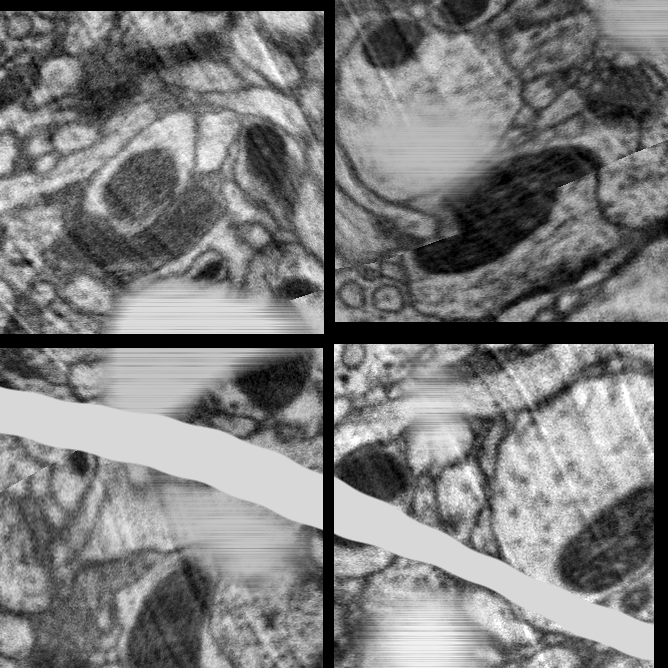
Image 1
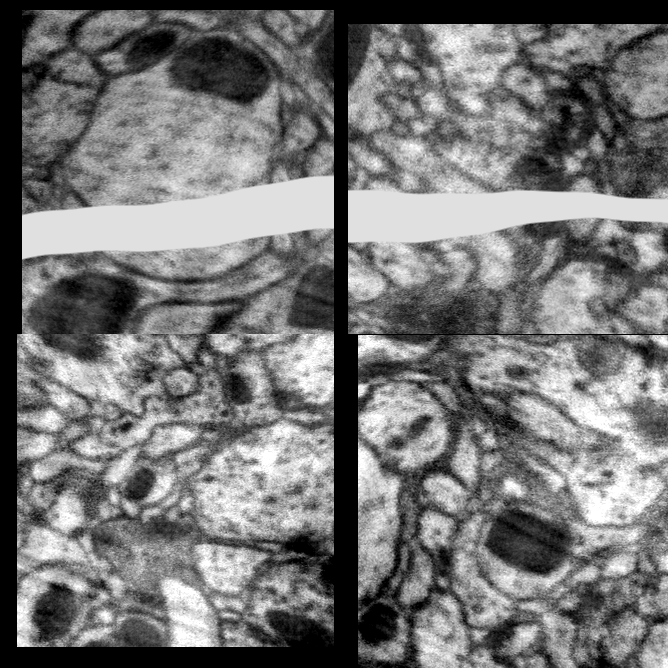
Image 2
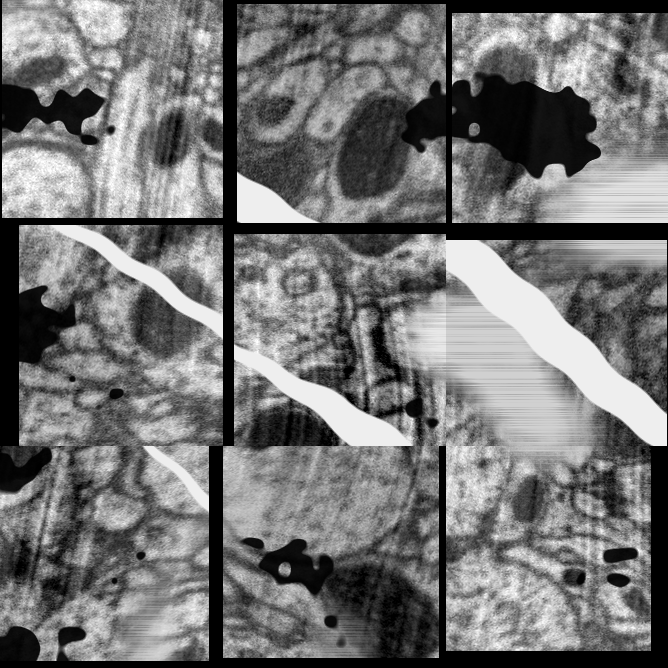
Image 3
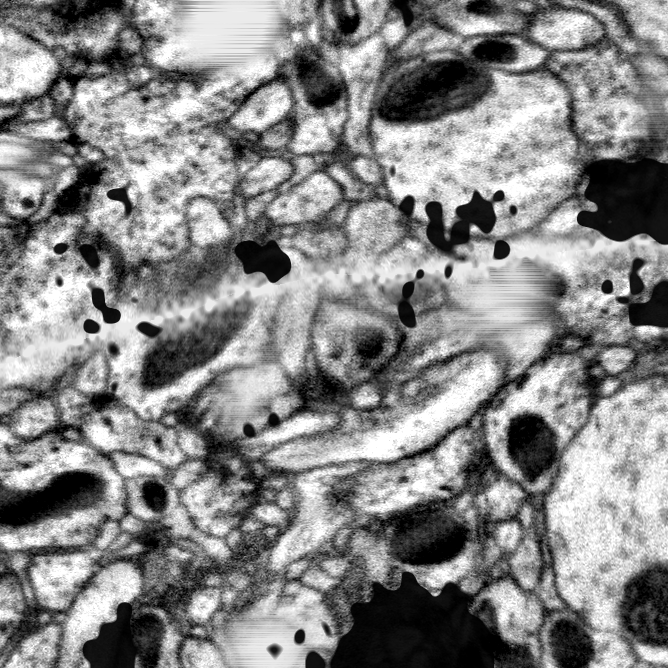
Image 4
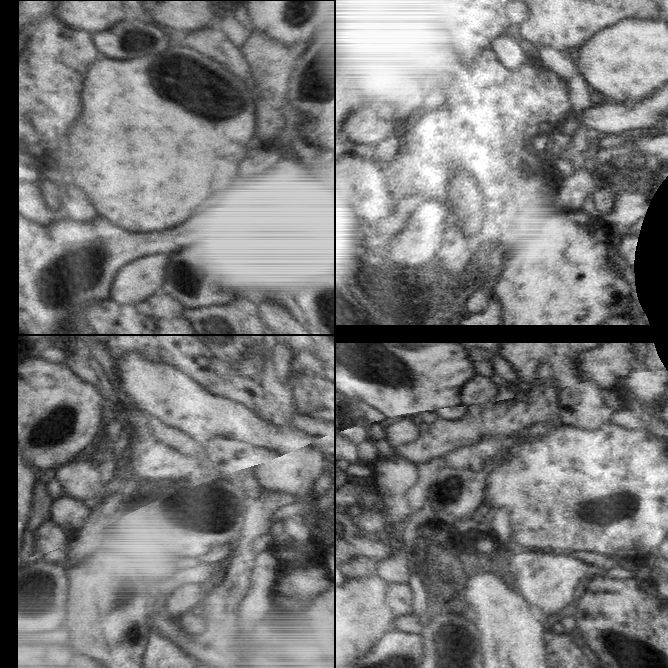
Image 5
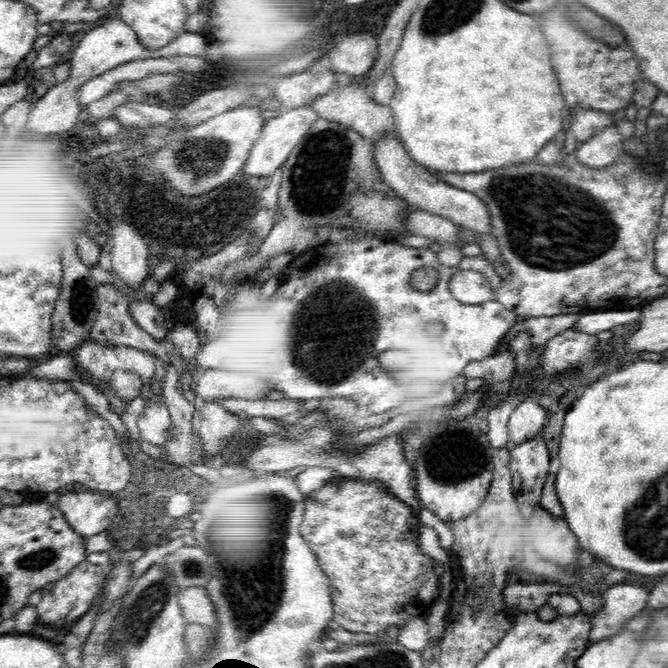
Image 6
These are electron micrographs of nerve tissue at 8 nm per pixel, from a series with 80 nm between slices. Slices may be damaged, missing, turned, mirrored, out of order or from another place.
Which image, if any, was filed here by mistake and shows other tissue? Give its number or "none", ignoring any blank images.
none

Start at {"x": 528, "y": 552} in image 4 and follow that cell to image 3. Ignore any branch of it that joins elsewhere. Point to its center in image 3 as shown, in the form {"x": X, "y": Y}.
{"x": 112, "y": 513}

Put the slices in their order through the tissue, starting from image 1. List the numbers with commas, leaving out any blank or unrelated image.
1, 6, 3, 2, 5, 4

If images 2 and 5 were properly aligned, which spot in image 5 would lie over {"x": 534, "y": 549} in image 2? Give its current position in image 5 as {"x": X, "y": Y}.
{"x": 206, "y": 509}

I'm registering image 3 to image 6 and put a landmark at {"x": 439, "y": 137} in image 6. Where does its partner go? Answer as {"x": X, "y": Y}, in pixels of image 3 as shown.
{"x": 274, "y": 534}

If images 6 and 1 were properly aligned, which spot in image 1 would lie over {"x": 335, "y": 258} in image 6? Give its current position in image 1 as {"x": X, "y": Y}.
{"x": 300, "y": 262}

